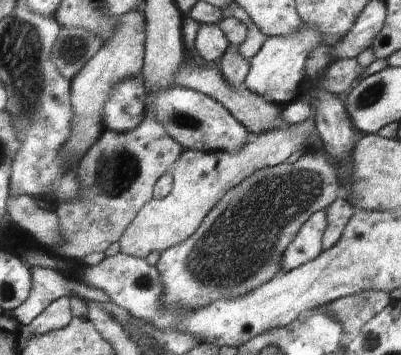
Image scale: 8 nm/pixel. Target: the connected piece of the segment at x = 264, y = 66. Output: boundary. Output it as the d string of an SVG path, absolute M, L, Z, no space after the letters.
M307 25L301 28L301 32L293 32L289 36L268 36L257 54L249 59L249 74L245 78L245 86L278 107L286 107L295 92L302 94L303 72L308 56L323 40L324 36L319 30Z

